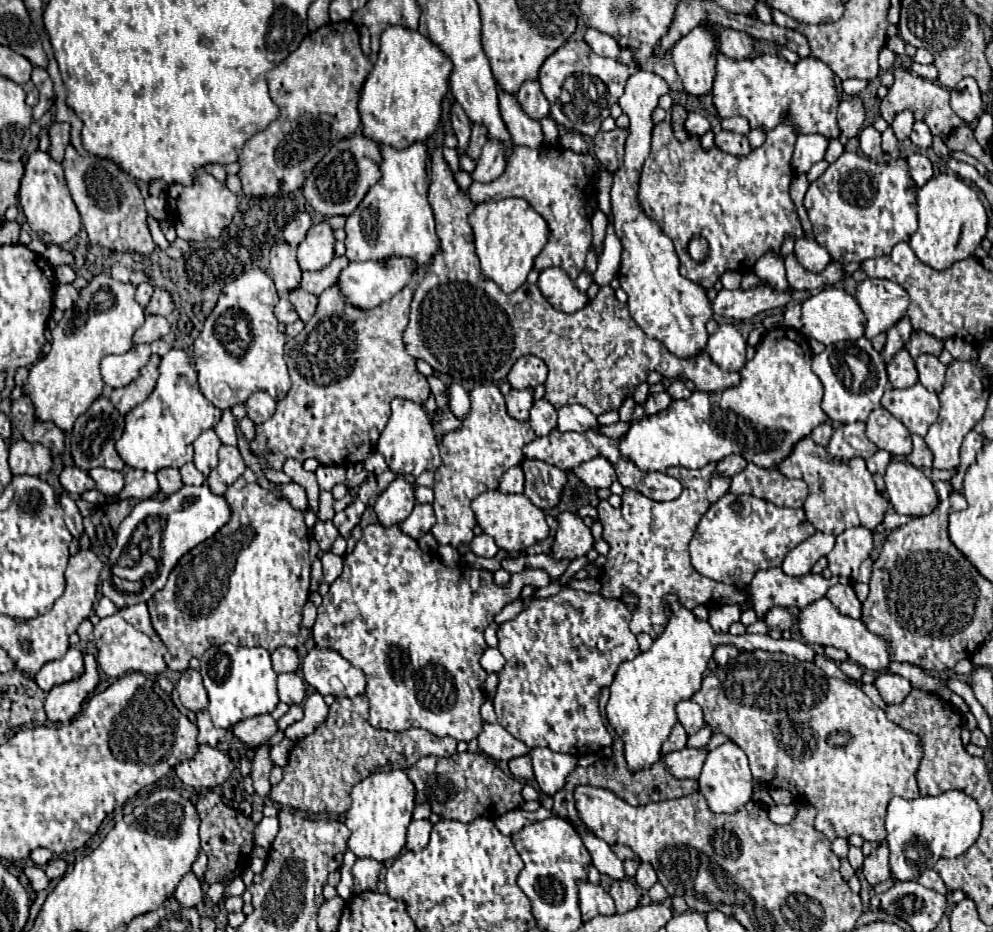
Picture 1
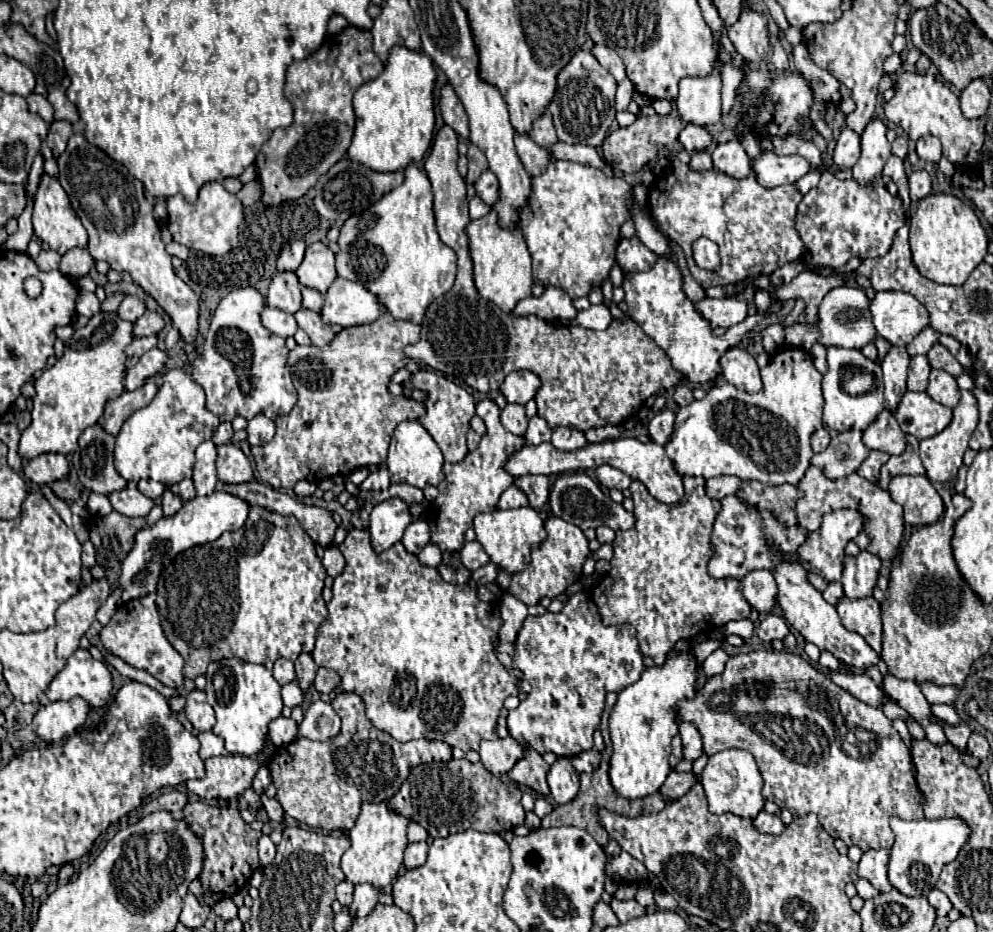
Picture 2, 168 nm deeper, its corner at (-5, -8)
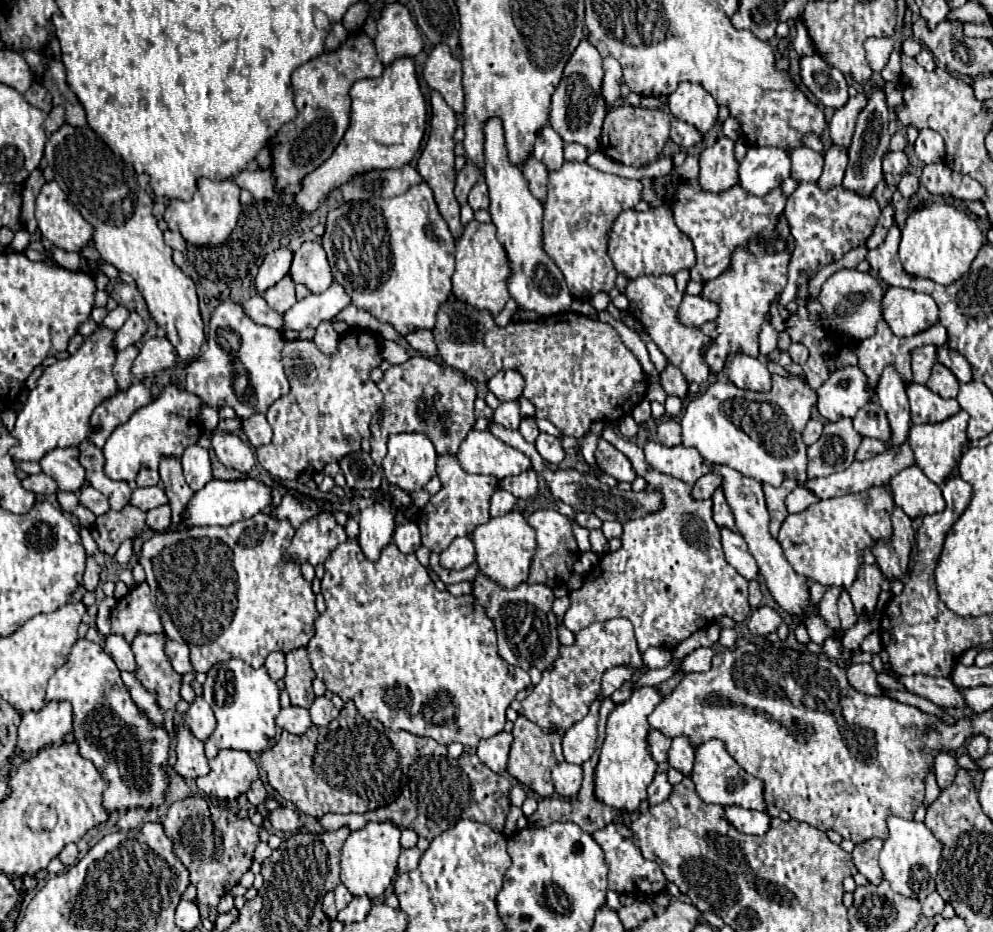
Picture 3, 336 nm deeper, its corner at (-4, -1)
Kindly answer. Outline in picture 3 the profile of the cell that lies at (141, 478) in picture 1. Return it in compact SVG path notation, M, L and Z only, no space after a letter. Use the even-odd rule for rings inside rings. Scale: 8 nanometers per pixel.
M148 468L141 469L138 473L138 477L136 477L136 483L138 483L138 487L152 487L152 485L158 485L158 483L160 483L158 470Z

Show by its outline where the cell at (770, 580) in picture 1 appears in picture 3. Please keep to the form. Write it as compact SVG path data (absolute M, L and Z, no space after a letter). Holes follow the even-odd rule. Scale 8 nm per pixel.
M726 527L720 529L722 533L722 547L726 553L726 561L748 581L756 579L758 575L758 565L754 561L754 557L748 551L748 545L744 541L744 537L736 531L728 531Z

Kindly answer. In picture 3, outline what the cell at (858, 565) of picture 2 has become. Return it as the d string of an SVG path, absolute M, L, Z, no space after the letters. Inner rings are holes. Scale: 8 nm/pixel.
M862 565L860 579L854 581L854 585L848 589L856 613L868 613L874 611L878 595L880 595L880 585L884 581L884 575L878 565Z

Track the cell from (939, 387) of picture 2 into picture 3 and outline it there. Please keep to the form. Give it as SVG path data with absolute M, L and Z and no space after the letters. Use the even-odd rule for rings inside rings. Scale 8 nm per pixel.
M936 363L932 367L932 375L926 383L934 393L938 393L940 397L944 399L950 399L950 397L956 397L958 395L958 379L952 375L952 371L948 371L944 365Z

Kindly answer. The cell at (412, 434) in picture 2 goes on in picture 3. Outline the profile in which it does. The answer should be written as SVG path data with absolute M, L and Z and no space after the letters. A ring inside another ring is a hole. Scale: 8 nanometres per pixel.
M398 433L388 439L384 475L404 491L420 491L436 475L436 449L422 433Z

